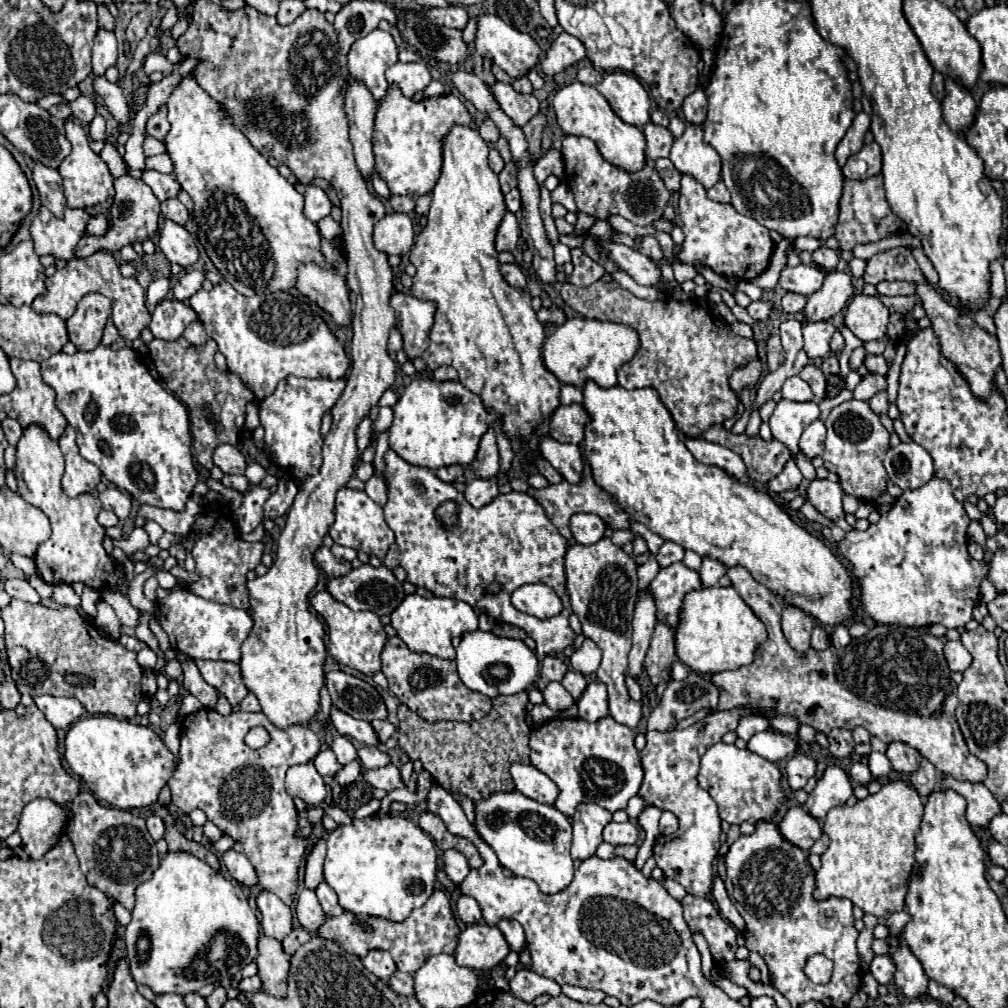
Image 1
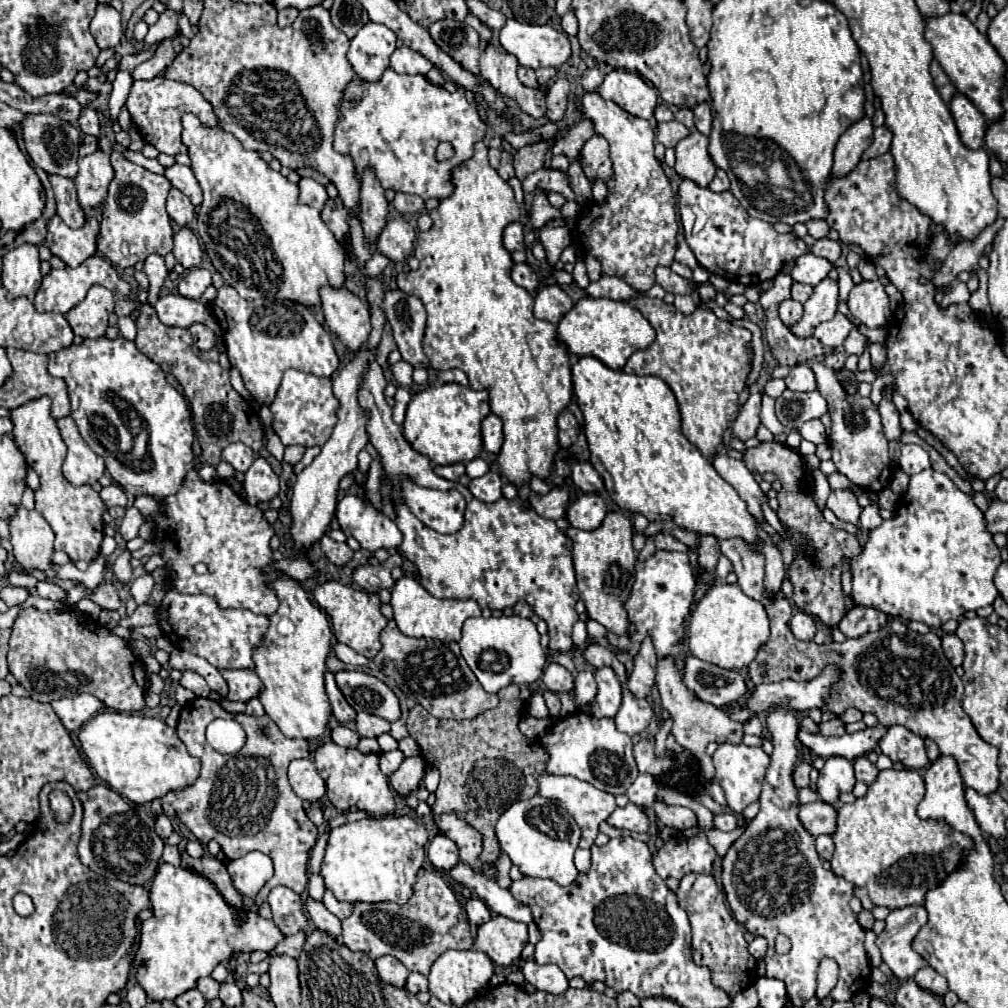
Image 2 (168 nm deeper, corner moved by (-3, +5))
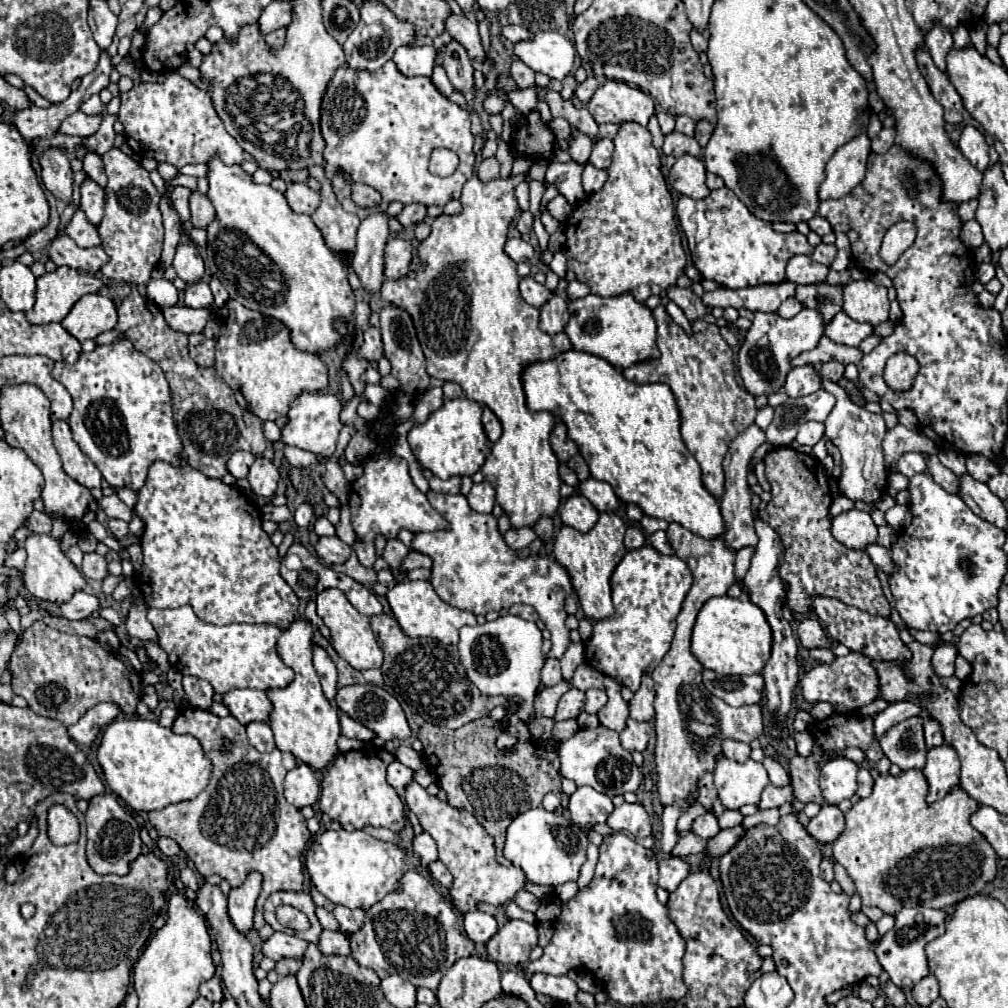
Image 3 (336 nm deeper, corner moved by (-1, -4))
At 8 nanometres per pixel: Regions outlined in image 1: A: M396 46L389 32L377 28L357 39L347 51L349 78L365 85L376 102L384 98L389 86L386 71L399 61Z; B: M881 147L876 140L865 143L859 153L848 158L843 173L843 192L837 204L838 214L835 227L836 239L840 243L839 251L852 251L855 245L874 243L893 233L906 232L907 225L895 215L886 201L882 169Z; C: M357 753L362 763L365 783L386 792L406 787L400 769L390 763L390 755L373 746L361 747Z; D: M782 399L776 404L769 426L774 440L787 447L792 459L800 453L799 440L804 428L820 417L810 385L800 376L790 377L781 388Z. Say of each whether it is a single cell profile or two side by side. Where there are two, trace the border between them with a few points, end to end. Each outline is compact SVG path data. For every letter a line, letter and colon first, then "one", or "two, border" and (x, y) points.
A: one
B: two, border (880, 173), (878, 172), (862, 180), (844, 178)
C: two, border (391, 764), (377, 768), (363, 770)
D: two, border (782, 398), (799, 401), (813, 400)

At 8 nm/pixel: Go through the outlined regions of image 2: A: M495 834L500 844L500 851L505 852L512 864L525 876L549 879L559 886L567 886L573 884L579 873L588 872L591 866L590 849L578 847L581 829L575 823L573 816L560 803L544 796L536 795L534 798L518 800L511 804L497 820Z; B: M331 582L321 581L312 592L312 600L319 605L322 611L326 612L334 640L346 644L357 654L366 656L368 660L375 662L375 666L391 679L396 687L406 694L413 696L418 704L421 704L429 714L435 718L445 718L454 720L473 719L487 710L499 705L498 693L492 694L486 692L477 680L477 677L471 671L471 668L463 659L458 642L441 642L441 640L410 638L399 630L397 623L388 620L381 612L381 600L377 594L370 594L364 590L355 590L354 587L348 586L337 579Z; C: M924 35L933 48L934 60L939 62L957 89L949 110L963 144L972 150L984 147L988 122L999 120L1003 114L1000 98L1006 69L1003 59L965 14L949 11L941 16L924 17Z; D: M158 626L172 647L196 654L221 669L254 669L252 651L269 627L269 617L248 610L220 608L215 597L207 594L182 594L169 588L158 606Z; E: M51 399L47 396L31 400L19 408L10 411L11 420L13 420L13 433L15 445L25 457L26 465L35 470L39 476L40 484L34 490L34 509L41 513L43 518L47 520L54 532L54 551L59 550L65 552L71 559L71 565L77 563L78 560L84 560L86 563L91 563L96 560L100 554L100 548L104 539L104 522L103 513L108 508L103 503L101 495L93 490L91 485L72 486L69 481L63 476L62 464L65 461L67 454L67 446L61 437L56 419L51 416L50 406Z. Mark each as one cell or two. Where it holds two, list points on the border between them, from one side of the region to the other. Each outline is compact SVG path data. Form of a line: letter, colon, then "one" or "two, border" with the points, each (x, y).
A: two, border (578, 847), (572, 854), (572, 860), (574, 866), (580, 872)
B: two, border (388, 621), (380, 632), (379, 640), (381, 646), (372, 658), (373, 660)
C: two, border (957, 91), (960, 91), (988, 121)
D: one
E: one

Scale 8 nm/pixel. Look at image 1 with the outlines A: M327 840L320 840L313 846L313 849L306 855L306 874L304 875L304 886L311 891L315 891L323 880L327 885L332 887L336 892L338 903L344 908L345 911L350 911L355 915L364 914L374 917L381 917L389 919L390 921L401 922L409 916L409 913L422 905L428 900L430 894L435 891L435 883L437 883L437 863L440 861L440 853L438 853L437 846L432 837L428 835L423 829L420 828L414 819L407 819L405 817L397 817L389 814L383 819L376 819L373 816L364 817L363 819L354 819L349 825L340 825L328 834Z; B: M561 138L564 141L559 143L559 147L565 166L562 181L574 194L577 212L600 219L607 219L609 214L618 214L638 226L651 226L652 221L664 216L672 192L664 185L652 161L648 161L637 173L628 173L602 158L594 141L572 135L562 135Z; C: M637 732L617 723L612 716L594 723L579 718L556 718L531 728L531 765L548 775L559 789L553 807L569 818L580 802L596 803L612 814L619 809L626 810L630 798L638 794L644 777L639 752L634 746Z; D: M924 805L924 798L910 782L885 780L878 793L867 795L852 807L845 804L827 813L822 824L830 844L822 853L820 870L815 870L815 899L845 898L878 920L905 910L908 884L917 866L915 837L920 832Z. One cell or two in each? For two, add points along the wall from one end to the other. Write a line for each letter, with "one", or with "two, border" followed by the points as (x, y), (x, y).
A: two, border (325, 840), (327, 849), (322, 864), (323, 879)
B: one
C: one
D: one

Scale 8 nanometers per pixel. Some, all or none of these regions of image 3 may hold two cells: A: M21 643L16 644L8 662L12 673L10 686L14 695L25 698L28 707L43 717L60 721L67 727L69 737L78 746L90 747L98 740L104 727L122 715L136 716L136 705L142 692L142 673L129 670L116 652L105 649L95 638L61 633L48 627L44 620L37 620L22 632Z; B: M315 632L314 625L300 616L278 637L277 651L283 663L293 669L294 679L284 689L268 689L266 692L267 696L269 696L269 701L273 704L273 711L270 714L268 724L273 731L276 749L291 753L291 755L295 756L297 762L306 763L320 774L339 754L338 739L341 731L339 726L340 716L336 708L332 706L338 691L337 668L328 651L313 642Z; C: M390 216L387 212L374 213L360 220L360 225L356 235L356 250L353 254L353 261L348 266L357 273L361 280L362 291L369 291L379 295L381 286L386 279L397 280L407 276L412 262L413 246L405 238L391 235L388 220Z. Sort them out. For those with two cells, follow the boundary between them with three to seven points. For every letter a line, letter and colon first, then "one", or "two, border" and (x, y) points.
A: two, border (123, 714), (114, 702), (103, 701), (89, 708), (76, 722), (67, 728)
B: two, border (313, 642), (311, 652), (312, 665), (319, 678), (323, 694), (331, 702)
C: two, border (391, 235), (384, 244), (383, 250), (383, 273), (386, 278)

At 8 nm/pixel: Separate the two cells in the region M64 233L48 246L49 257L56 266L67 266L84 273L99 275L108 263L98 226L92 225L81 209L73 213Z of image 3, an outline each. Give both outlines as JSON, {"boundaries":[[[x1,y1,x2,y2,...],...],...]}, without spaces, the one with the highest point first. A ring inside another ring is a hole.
{"boundaries":[[[81,209,73,213,72,219,66,225,64,233,71,237,79,247,89,248,102,246,98,226,92,225]],[[67,234,56,237,48,246,48,251,48,256,56,266,67,266,96,275,99,275,100,269,109,261,103,246,79,247]]]}

